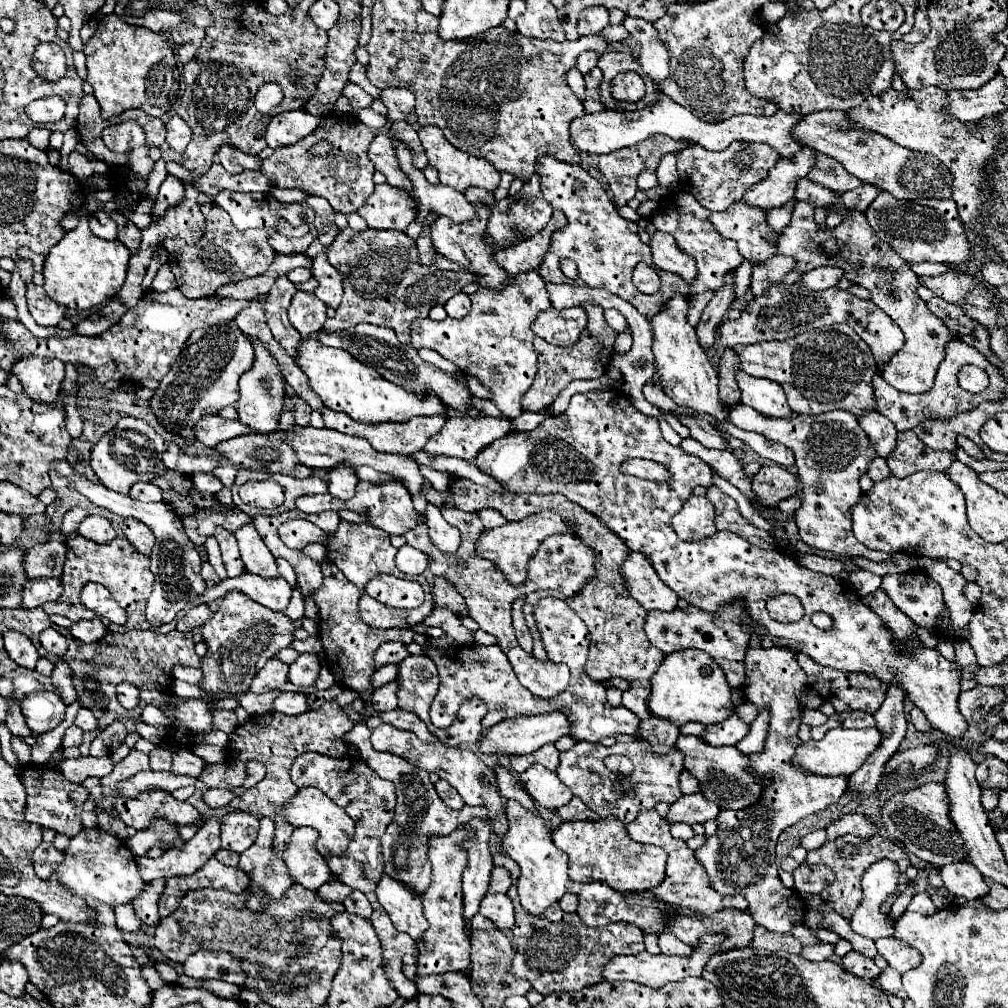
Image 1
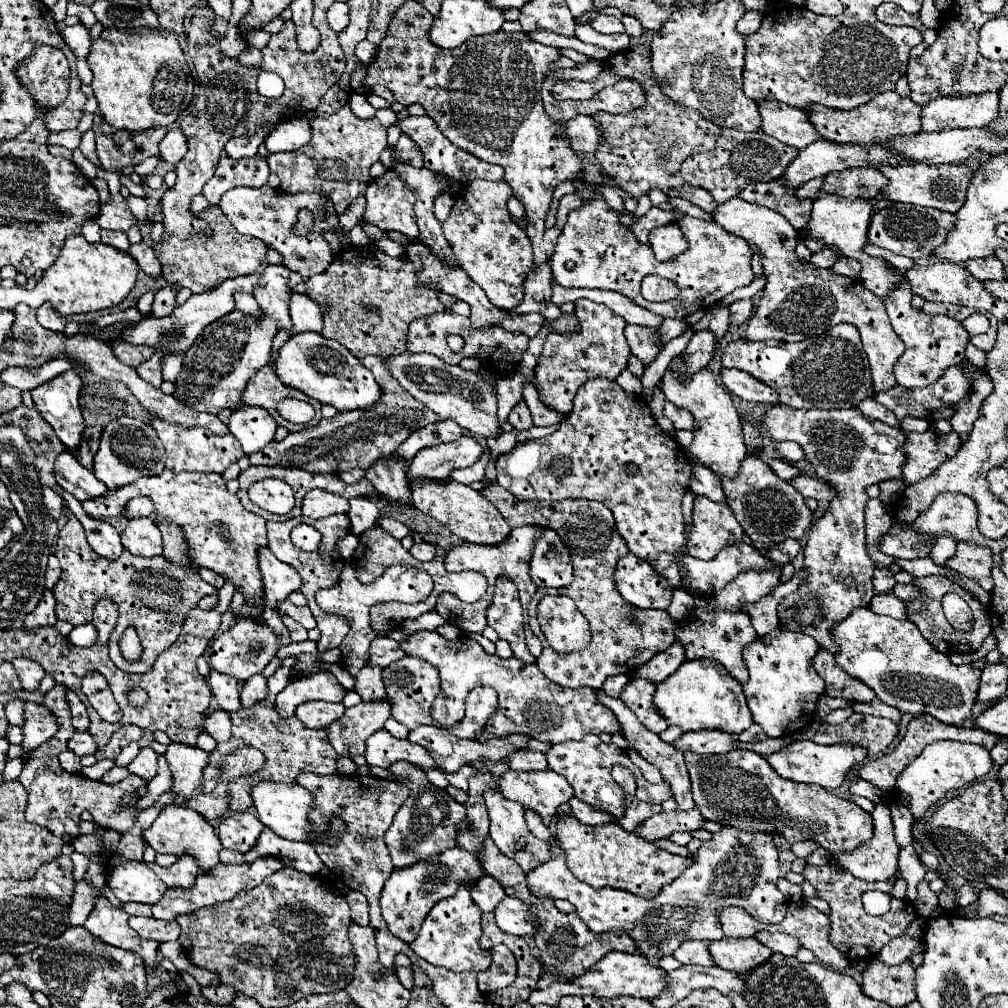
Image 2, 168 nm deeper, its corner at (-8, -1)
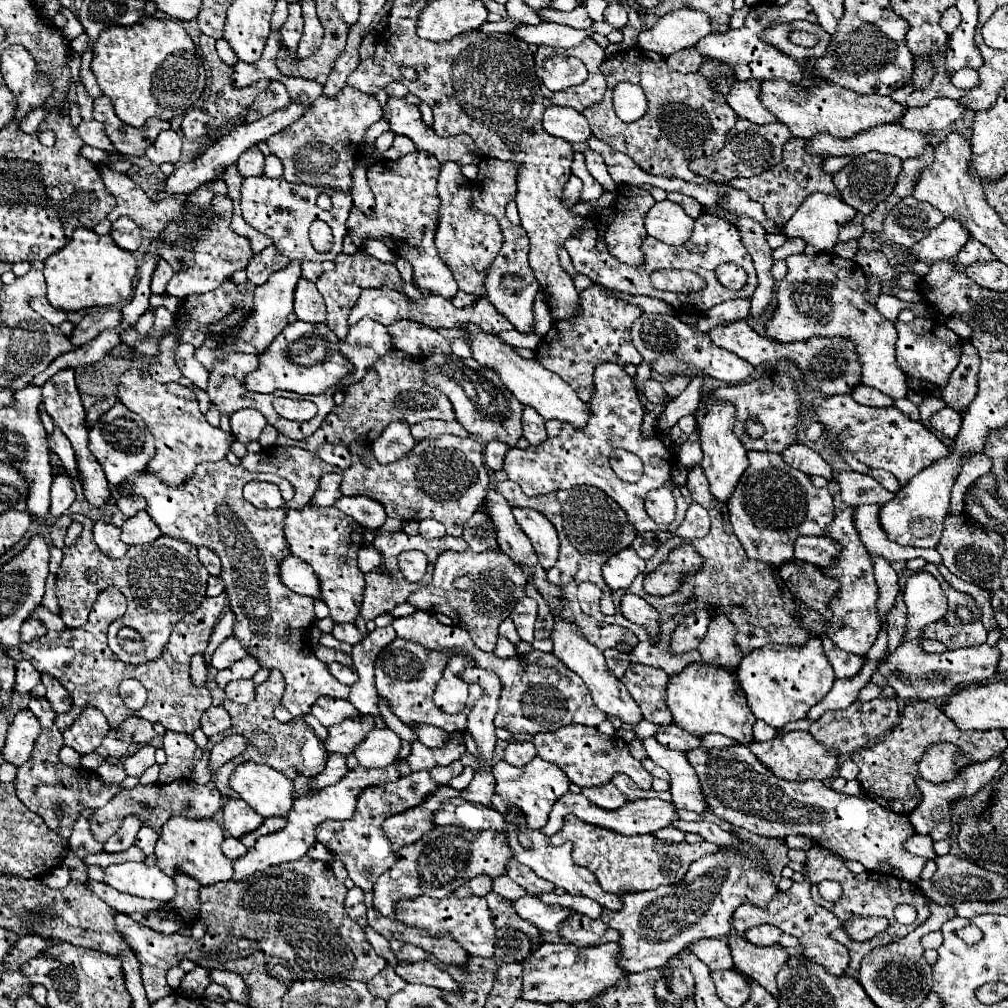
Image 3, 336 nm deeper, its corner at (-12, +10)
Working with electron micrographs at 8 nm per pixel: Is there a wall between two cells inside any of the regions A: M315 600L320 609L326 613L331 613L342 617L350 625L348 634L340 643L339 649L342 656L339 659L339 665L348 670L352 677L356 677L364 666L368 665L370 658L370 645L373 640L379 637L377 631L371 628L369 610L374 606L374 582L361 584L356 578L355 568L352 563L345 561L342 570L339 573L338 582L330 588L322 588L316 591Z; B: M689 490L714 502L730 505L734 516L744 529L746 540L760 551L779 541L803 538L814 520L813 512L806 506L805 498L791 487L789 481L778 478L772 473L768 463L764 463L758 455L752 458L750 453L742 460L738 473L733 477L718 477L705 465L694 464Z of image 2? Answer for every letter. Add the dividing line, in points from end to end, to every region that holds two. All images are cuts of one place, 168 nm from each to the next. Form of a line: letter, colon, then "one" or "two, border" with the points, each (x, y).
A: one
B: two, border (721, 477), (723, 491), (728, 504)

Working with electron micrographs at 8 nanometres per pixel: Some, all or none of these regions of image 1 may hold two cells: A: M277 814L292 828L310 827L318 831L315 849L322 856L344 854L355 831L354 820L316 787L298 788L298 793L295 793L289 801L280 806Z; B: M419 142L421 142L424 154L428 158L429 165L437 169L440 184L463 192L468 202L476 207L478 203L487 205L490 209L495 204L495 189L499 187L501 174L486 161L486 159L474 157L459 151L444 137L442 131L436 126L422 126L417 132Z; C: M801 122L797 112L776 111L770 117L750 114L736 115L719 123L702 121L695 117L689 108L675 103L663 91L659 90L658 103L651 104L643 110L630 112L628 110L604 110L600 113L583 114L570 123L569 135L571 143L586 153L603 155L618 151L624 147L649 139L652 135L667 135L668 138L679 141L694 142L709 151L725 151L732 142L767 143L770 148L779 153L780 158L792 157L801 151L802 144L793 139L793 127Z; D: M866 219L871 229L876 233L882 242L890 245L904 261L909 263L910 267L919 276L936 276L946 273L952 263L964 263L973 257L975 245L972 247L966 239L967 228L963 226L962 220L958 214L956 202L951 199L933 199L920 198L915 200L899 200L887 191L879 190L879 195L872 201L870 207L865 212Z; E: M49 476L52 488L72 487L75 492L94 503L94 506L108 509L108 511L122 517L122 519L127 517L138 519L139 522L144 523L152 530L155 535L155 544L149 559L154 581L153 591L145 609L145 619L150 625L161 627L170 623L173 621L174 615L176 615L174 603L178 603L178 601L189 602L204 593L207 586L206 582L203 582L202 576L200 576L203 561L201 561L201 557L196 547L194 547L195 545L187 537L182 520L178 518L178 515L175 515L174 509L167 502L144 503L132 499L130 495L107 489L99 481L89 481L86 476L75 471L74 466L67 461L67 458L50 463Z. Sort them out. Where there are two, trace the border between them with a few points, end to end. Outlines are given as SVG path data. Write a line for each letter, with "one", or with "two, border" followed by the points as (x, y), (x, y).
A: one
B: two, border (463, 192), (473, 185), (493, 192)
C: one
D: two, border (909, 264), (911, 262), (924, 261), (948, 264)
E: one

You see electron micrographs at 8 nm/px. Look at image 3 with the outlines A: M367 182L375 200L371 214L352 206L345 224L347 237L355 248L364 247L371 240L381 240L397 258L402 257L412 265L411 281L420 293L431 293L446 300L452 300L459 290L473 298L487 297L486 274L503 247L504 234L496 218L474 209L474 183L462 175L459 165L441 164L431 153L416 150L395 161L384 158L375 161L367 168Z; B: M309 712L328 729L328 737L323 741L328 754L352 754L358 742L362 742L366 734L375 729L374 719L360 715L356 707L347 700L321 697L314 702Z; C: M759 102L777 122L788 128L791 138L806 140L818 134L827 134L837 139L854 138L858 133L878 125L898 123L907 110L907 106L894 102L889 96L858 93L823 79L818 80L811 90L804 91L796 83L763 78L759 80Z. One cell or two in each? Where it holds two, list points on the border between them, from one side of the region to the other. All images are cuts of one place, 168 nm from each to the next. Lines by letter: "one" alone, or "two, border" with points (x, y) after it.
A: two, border (442, 164), (436, 184), (440, 203), (434, 244), (439, 258), (451, 273), (459, 289)
B: two, border (360, 715), (343, 721), (327, 727)
C: one

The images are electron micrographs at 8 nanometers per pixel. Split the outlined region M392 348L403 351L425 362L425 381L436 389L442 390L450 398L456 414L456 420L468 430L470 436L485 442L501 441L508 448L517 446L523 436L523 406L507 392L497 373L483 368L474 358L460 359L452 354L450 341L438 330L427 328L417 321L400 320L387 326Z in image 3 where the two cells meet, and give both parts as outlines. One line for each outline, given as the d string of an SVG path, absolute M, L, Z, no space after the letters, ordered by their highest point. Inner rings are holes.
M400 320L387 326L392 348L403 351L412 357L425 360L435 354L451 355L450 341L438 330L427 328L417 321Z
M435 354L425 358L425 381L442 390L450 398L456 420L468 430L470 436L485 442L501 441L508 448L517 446L523 436L523 406L507 392L497 373L483 368L474 358L460 359L456 355Z

